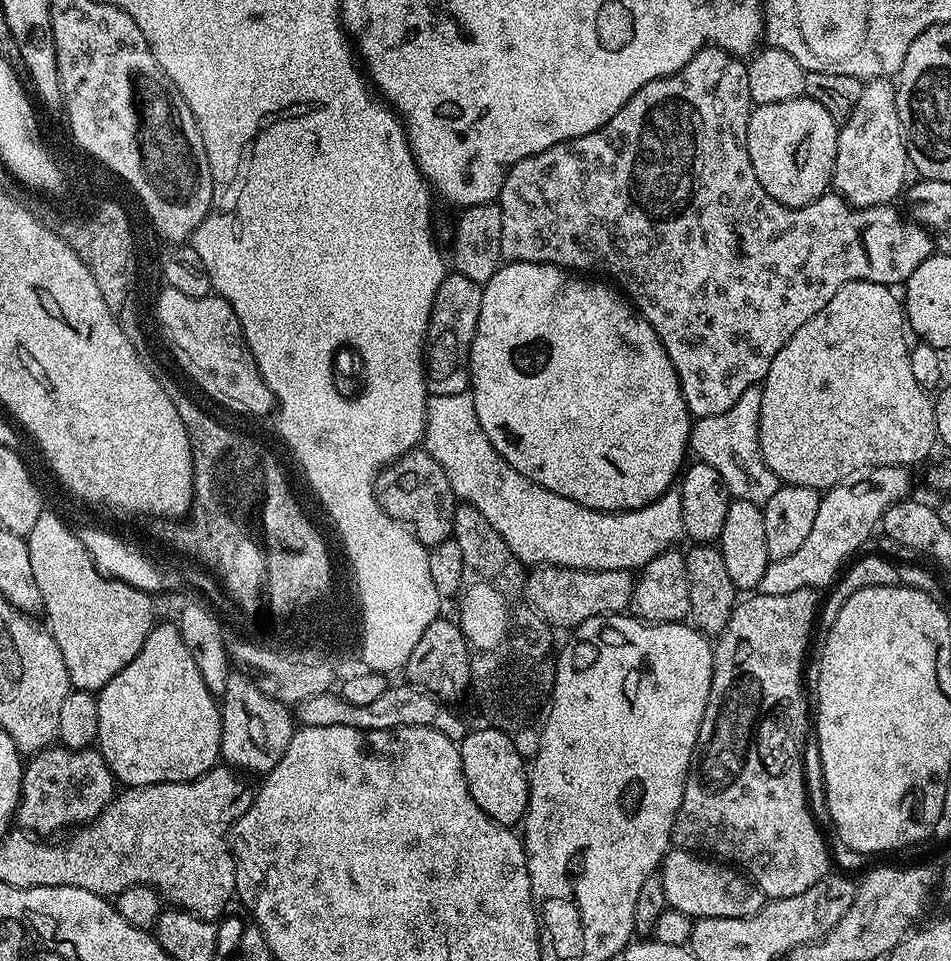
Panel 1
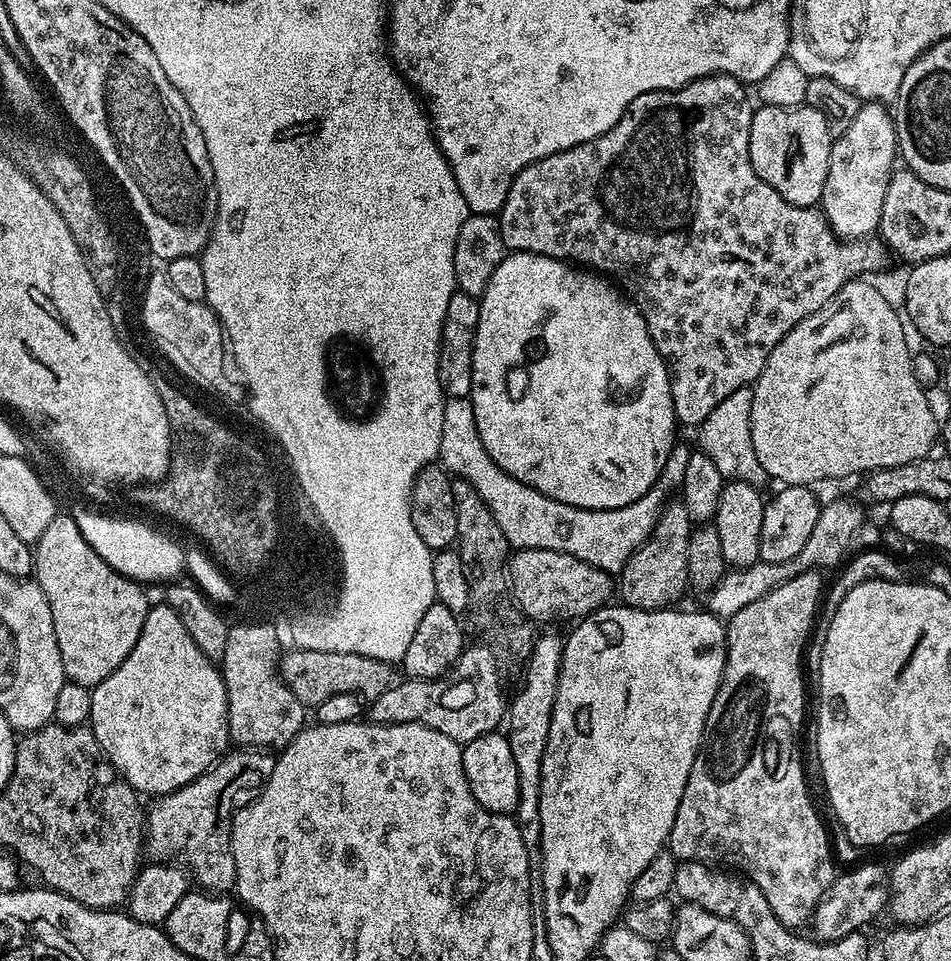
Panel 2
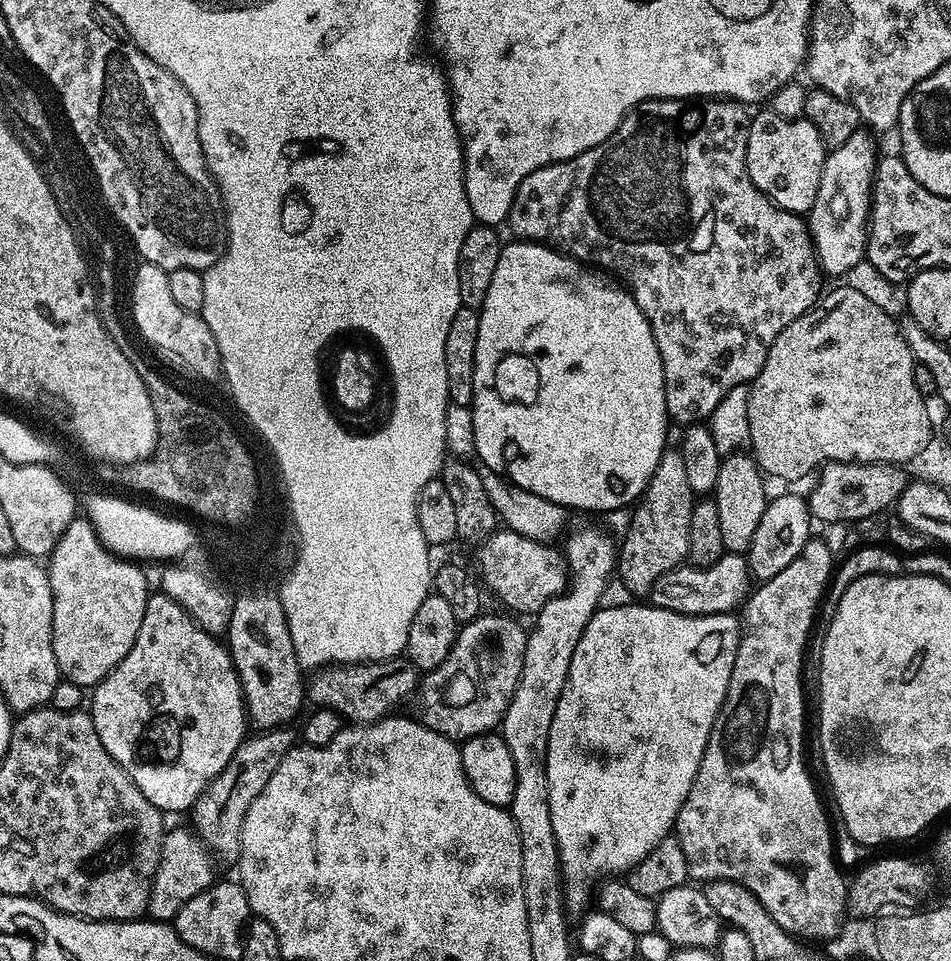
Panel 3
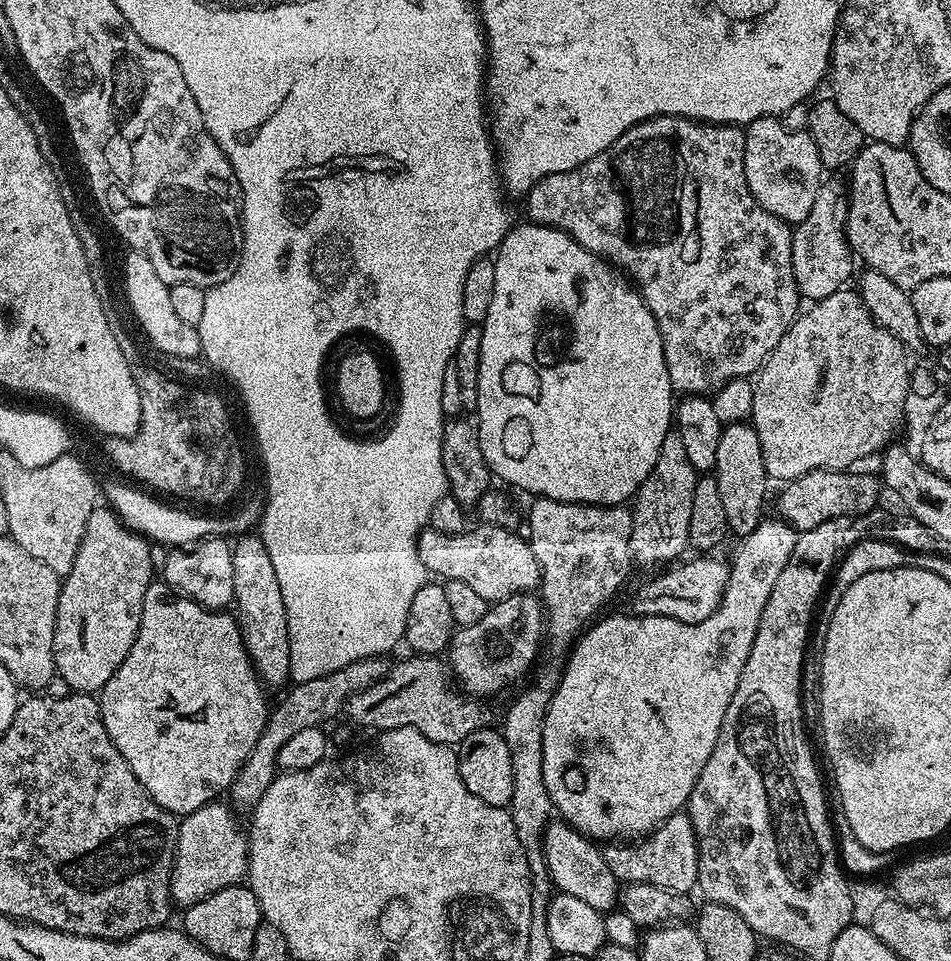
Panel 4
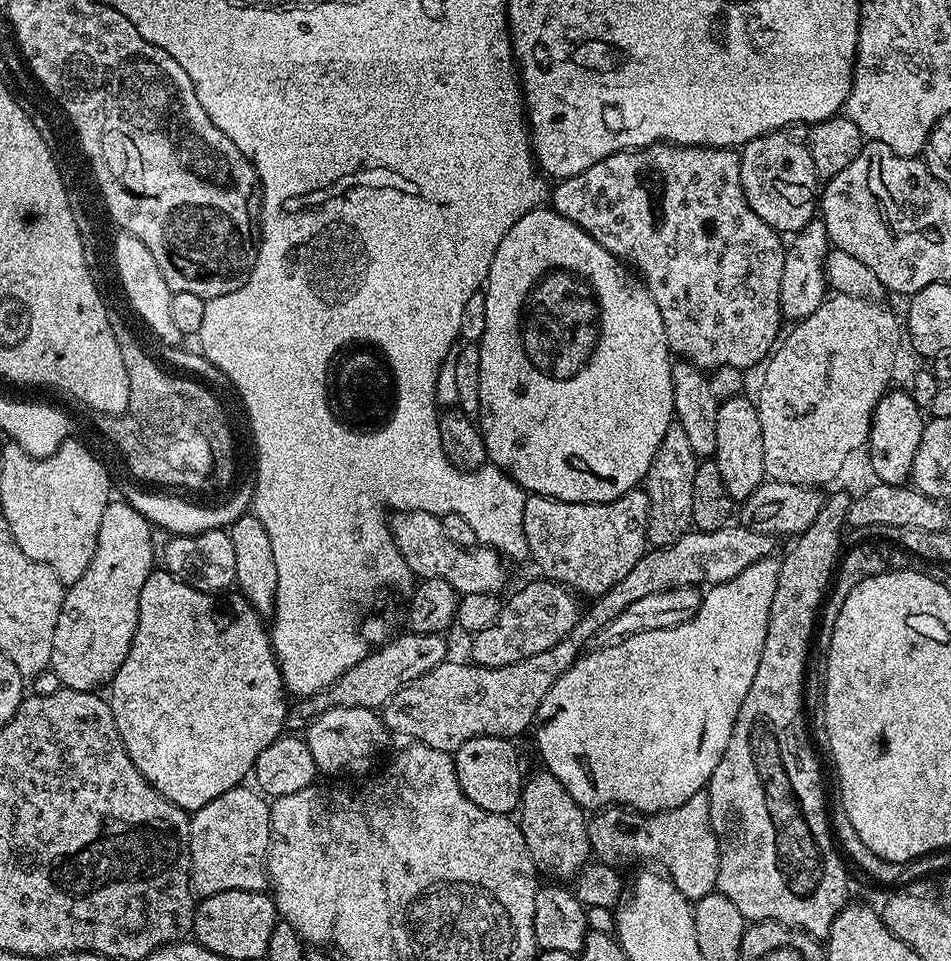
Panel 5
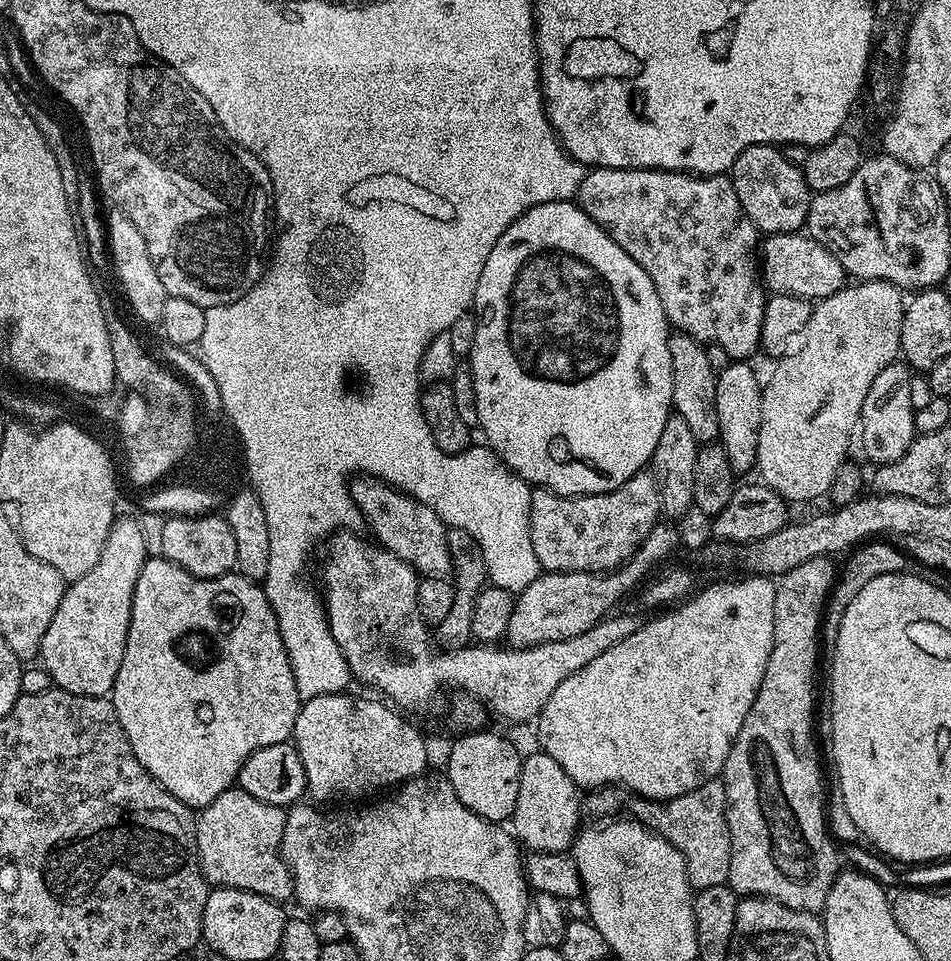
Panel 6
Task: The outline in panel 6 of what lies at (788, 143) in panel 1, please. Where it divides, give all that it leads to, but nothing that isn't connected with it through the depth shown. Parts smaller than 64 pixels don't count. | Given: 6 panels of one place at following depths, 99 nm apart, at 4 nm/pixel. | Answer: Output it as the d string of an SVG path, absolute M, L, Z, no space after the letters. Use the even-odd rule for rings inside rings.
M755 144L742 150L742 154L738 154L738 158L731 166L730 179L734 186L734 194L738 194L738 202L745 216L761 233L800 232L807 225L808 211L814 193L806 182L801 165L788 161L779 147L770 144Z

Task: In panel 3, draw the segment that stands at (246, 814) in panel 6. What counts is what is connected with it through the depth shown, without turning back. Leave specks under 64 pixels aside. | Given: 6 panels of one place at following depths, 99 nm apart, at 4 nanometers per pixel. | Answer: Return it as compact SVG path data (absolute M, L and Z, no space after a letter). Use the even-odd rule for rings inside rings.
M169 827L164 834L162 854L150 890L147 915L151 919L161 922L175 921L178 910L182 910L182 906L186 906L186 902L190 902L190 898L194 898L197 894L202 894L202 890L212 887L217 879L216 867L218 867L217 861L208 845L191 827Z

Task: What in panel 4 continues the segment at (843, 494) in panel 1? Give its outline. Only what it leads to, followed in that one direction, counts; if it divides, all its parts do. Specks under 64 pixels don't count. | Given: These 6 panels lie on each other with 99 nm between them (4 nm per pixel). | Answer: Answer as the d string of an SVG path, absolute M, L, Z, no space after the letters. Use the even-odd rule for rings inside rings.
M704 554L696 558L700 560L685 559L669 570L663 571L666 573L637 590L636 597L632 600L631 611L637 616L674 618L687 624L697 624L710 618L710 614L714 614L714 610L718 610L722 602L730 571L727 563L711 560L712 558L711 555Z

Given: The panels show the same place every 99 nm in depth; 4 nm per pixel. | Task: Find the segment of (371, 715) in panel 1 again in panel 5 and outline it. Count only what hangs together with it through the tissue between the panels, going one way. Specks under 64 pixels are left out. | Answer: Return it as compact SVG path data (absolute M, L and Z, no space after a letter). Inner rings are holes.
M535 578L524 584L509 600L503 601L498 618L486 626L486 630L475 633L472 640L471 663L482 668L501 668L534 658L542 650L550 650L566 634L570 634L582 613L582 604L571 588L565 588L554 580Z

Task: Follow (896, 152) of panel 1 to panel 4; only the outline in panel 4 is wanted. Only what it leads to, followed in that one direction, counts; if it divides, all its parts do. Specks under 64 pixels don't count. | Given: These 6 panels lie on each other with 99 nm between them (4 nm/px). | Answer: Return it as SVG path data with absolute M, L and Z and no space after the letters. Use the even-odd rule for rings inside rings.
M825 179L818 190L818 198L814 198L814 206L810 206L810 214L802 218L800 224L792 228L792 273L796 288L805 301L815 302L822 298L830 298L830 294L841 291L844 284L852 276L852 260L854 253L848 247L848 238L844 234L844 223L848 220L848 202L845 185L836 180Z

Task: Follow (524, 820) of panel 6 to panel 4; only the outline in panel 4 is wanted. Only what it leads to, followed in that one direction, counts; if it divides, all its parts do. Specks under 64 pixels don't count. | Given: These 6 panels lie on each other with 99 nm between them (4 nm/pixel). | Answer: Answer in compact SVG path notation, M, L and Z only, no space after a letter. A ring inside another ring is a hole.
M553 819L544 831L544 861L548 867L548 877L557 893L574 898L582 898L589 906L594 906L602 914L608 914L612 907L622 900L622 885L610 874L603 851L588 837L576 831L563 819Z

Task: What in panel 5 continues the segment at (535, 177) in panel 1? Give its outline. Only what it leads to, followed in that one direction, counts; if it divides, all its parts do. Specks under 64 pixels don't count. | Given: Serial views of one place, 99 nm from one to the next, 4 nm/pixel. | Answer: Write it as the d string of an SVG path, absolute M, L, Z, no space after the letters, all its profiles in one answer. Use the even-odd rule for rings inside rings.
M667 142L648 144L645 148L631 148L628 152L610 154L606 159L594 162L594 166L582 170L582 174L559 181L555 187L556 189L553 192L551 189L550 192L550 207L562 214L562 218L570 218L570 222L582 226L582 230L586 230L586 234L590 234L590 238L594 238L598 246L610 250L610 254L617 256L625 265L631 266L642 277L644 285L654 298L654 306L658 306L658 314L662 314L662 326L666 330L669 349L677 357L687 360L701 370L722 366L749 370L748 368L754 367L755 364L760 366L767 361L770 353L777 347L778 337L781 335L780 291L786 244L785 241L780 241L783 240L781 233L775 232L769 224L762 222L762 218L758 218L758 214L754 214L754 210L750 210L740 181L739 151L730 148L685 148Z

